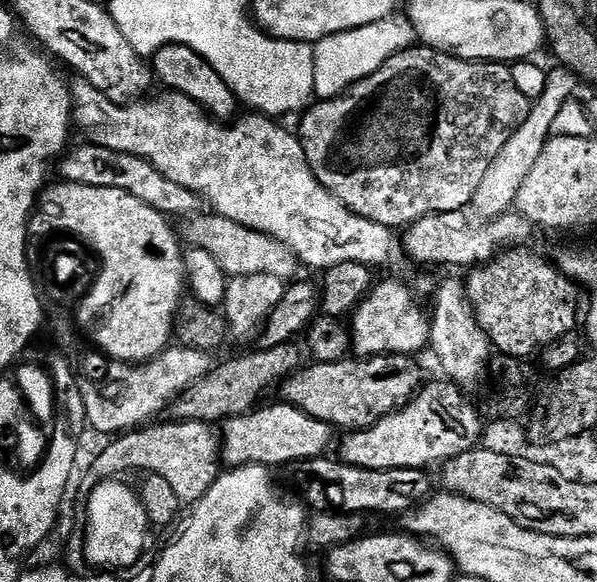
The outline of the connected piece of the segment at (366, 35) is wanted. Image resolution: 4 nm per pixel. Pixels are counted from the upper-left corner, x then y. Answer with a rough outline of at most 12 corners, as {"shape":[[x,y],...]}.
{"shape":[[407,20],[323,37],[314,94],[345,93],[417,44]]}

